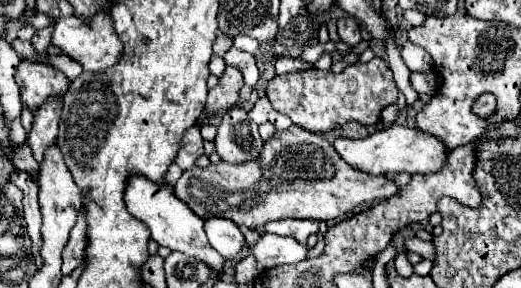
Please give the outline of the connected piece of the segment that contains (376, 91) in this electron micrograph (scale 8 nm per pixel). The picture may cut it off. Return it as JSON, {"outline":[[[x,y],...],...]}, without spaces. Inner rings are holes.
{"outline":[[[374,57],[368,63],[354,63],[342,73],[308,69],[302,73],[276,75],[268,83],[266,95],[272,107],[278,113],[288,115],[296,125],[312,133],[324,133],[348,121],[358,121],[366,127],[376,127],[380,123],[382,109],[396,103],[398,87],[394,83],[388,63],[382,57]]]}

